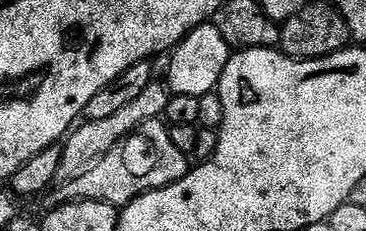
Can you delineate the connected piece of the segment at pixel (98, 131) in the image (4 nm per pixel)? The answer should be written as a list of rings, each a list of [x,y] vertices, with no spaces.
[[[155,80],[151,84],[147,84],[146,90],[138,98],[131,100],[131,104],[124,106],[120,112],[115,112],[115,116],[104,120],[82,121],[64,139],[56,181],[64,184],[83,176],[86,172],[91,172],[91,168],[95,168],[95,164],[99,164],[99,160],[103,160],[103,156],[107,156],[107,152],[111,152],[111,148],[115,148],[115,144],[119,144],[135,128],[139,128],[139,124],[161,118],[167,108],[169,97],[171,97],[171,91],[168,85],[164,81]]]

